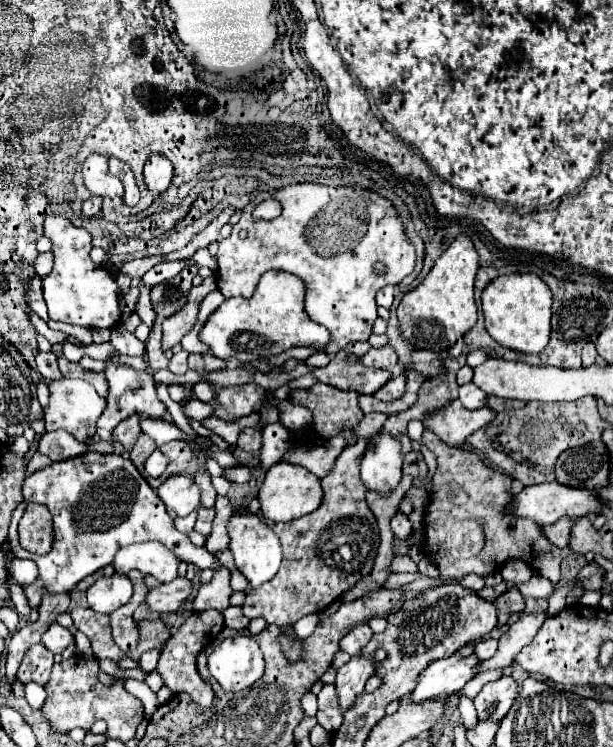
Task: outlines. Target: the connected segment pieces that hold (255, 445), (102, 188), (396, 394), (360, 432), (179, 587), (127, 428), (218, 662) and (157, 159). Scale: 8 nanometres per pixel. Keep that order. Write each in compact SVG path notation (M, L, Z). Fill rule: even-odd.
M243 429L237 441L237 447L243 451L251 451L257 453L261 449L261 431L257 429Z
M93 153L83 163L83 179L87 189L99 197L123 197L123 183L109 173L109 159L101 153Z
M405 373L399 375L399 377L393 377L385 387L381 387L379 393L375 393L375 397L379 401L393 401L393 399L403 397L403 393L405 393L405 381L407 381Z
M367 413L367 415L363 415L363 419L359 421L359 425L353 427L351 433L357 435L357 437L369 437L369 435L373 435L373 431L377 431L377 429L383 427L385 419L387 419L385 413Z
M177 577L171 583L165 583L157 589L151 589L147 595L147 603L157 613L171 613L181 609L181 605L191 599L193 583L185 577Z
M133 415L133 419L125 419L123 423L119 423L119 425L113 429L113 439L123 445L123 455L127 455L127 453L133 449L139 433L141 433L139 415Z
M253 637L223 639L209 655L209 673L225 691L243 691L263 675L263 655Z
M151 153L147 163L145 163L145 183L151 191L155 193L163 193L167 191L167 187L171 185L171 177L173 177L173 165L165 155L159 153Z

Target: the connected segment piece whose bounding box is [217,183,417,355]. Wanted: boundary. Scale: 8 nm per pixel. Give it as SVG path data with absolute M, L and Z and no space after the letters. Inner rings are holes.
M295 183L275 191L255 195L249 205L243 209L243 215L227 239L223 239L217 247L219 271L217 271L217 287L229 297L251 297L257 289L257 283L265 271L285 271L297 275L305 283L305 310L310 319L325 325L331 331L331 343L327 347L327 355L335 355L341 347L355 341L367 341L371 335L371 327L377 319L375 295L385 285L397 285L403 277L407 277L415 267L415 245L405 233L399 211L395 205L379 193L363 187L327 187L319 183ZM273 197L283 205L283 213L273 221L255 223L251 219L253 207L261 201ZM247 229L247 239L239 239L239 231ZM383 261L387 265L385 275L375 275L373 265Z

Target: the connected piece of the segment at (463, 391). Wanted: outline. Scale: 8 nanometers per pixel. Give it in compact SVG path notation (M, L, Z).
M465 383L459 387L459 401L467 407L467 409L479 409L487 405L487 393L481 391L475 383Z

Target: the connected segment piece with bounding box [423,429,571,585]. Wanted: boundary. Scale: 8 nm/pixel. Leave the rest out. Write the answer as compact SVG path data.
M425 429L423 433L423 445L437 457L437 471L433 475L433 487L431 487L431 497L425 509L425 545L423 551L425 555L437 563L441 575L461 579L467 573L477 573L477 575L489 575L499 569L499 563L503 563L509 557L523 557L533 571L539 571L543 577L547 577L553 585L559 583L561 573L559 573L559 563L565 555L571 553L569 547L557 549L553 547L547 539L543 539L541 529L531 521L531 519L509 519L509 515L503 513L505 505L513 499L511 493L511 477L487 467L475 453L471 451L461 451L457 447L449 447L441 443L437 435Z

